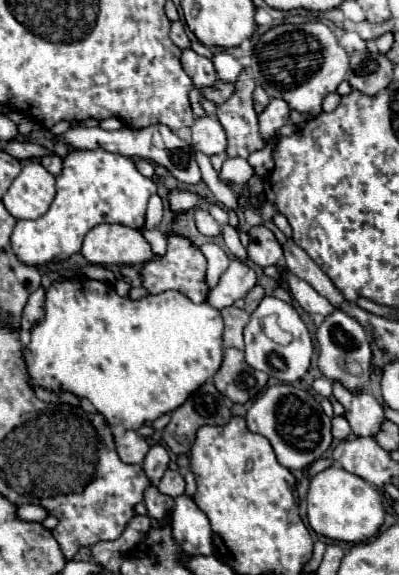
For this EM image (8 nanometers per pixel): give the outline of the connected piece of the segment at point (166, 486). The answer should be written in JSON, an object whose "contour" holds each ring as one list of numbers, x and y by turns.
{"contour":[[167,469,167,473,163,475,161,483,159,483,159,491,169,495,169,497,179,497,185,493,185,479,179,471,171,471]]}

